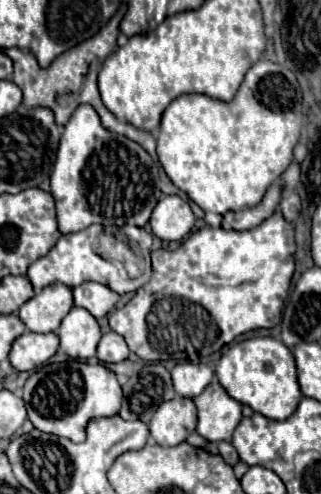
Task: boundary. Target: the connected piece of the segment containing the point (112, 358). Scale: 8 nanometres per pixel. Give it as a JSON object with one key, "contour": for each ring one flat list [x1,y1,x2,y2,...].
{"contour":[[110,331,110,333,104,333,100,343,98,343,98,353,96,357,102,361,102,363,120,363,124,359,128,359,128,345,126,341,122,339,122,335]]}

